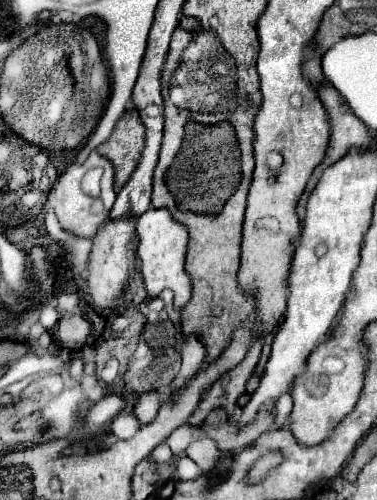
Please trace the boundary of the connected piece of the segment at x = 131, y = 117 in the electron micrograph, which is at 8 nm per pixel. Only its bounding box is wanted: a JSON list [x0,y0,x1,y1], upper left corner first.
[97,110,145,192]

